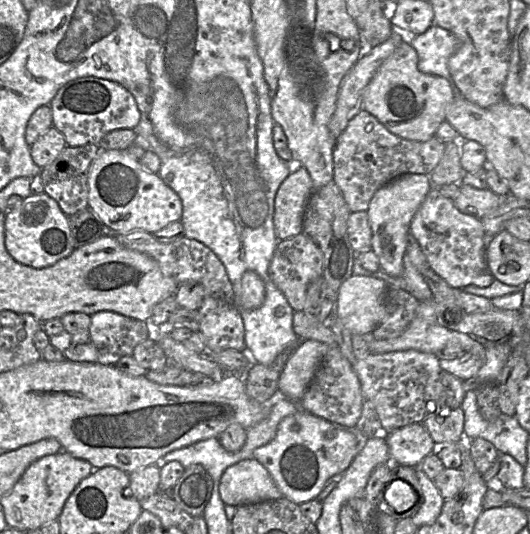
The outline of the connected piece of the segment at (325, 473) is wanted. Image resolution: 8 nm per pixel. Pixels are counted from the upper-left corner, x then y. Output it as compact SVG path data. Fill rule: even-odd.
M299 405L299 409L294 414L281 420L273 440L254 450L252 458L268 471L285 498L300 504L316 499L331 477L344 472L365 445L366 440L367 438L362 432L352 433L343 429L342 426L335 426L323 418L305 412Z

